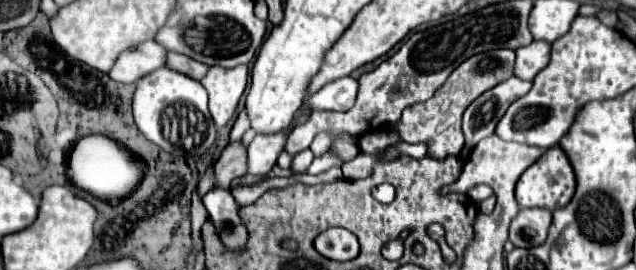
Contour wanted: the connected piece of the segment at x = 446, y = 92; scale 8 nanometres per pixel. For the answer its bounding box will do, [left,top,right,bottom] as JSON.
[386,52,514,158]

